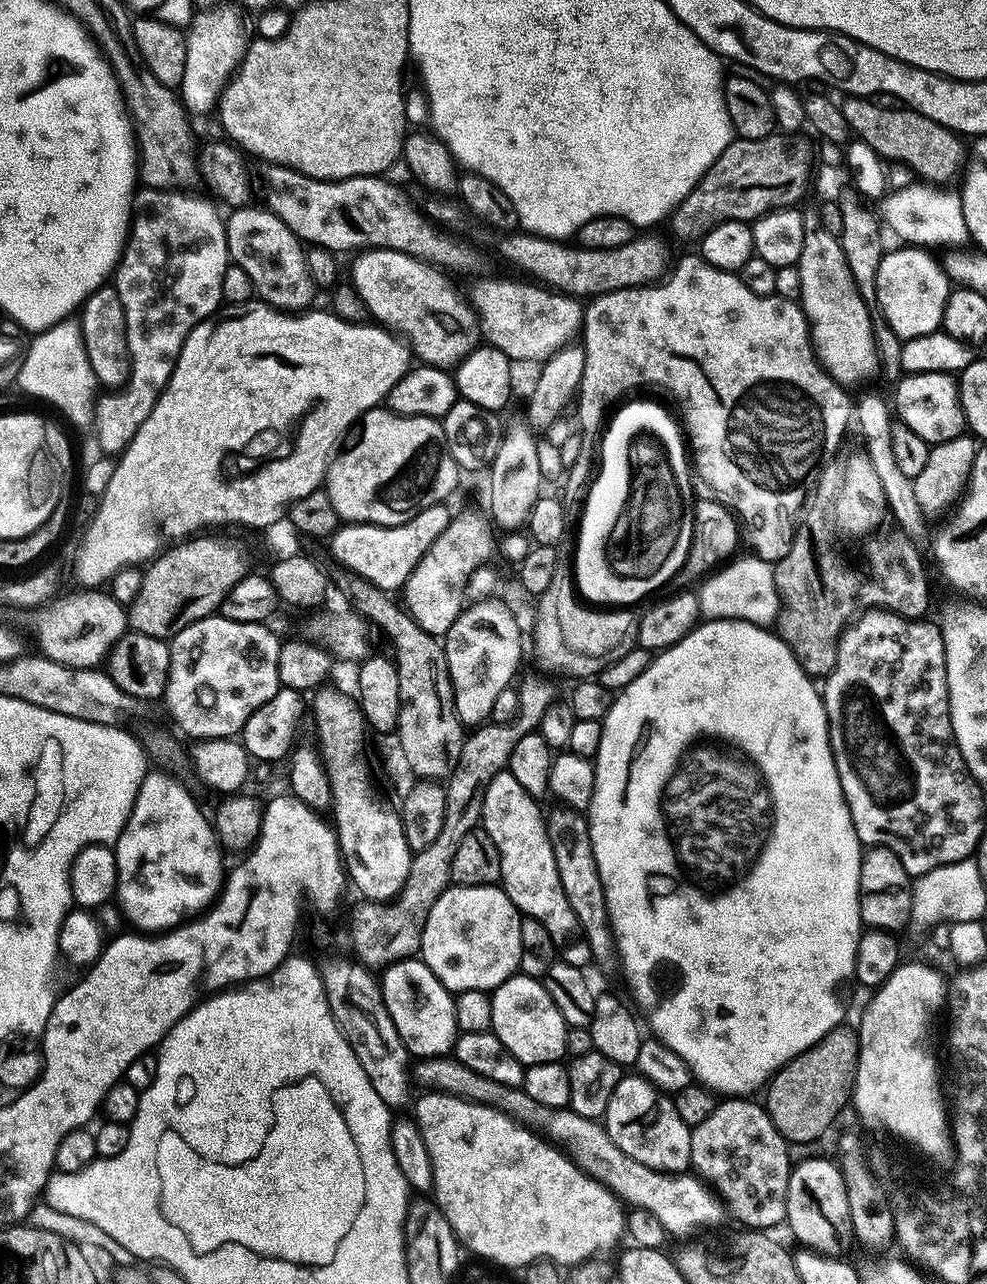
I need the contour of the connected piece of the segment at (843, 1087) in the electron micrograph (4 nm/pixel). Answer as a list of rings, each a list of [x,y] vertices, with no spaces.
[[[841,1026],[836,1028],[830,1034],[826,1034],[818,1041],[810,1050],[806,1050],[802,1054],[798,1054],[798,1058],[794,1058],[790,1063],[778,1069],[774,1073],[771,1080],[766,1085],[766,1093],[768,1092],[768,1100],[766,1099],[766,1107],[768,1109],[768,1117],[770,1122],[774,1122],[774,1126],[778,1130],[778,1134],[782,1134],[784,1139],[788,1141],[789,1145],[796,1146],[796,1144],[812,1144],[819,1136],[824,1136],[828,1132],[828,1127],[836,1120],[836,1115],[843,1110],[844,1107],[849,1107],[850,1101],[854,1096],[854,1089],[856,1086],[856,1067],[858,1066],[858,1054],[860,1053],[860,1037],[855,1027]]]

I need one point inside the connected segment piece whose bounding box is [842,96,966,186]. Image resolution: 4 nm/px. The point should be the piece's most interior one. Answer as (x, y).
(934, 154)

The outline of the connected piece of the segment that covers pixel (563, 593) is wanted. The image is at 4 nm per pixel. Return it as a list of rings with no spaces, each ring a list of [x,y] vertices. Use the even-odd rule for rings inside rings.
[[[561,563],[554,570],[554,582],[550,582],[550,586],[546,586],[538,598],[536,648],[546,663],[565,668],[572,678],[592,678],[599,669],[637,647],[638,616],[632,610],[617,611],[620,613],[615,616],[612,613],[615,611],[585,606],[574,595],[573,580],[573,565]]]

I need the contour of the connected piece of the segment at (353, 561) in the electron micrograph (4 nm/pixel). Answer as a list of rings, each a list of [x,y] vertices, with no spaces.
[[[447,503],[435,504],[410,518],[410,522],[383,528],[377,524],[345,523],[330,537],[332,556],[353,577],[368,580],[374,587],[385,590],[403,589],[408,575],[418,566],[422,554],[430,550],[434,538],[446,530],[450,519]]]

